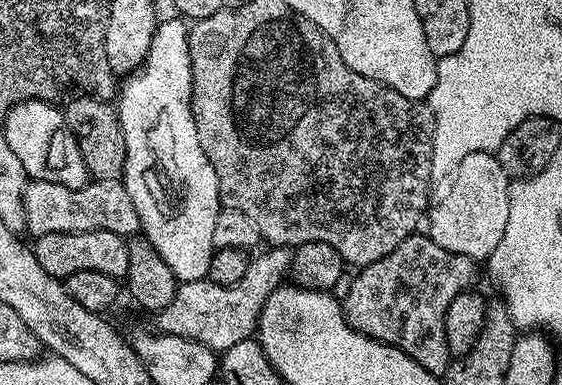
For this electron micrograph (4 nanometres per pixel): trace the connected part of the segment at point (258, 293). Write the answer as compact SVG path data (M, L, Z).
M271 246L266 250L268 252L260 251L251 256L245 278L241 278L241 282L233 282L233 286L217 286L208 279L180 283L173 294L173 302L157 313L158 331L165 336L196 340L219 354L226 352L229 346L237 346L237 342L248 339L256 331L259 312L269 294L288 279L291 268L292 249Z

